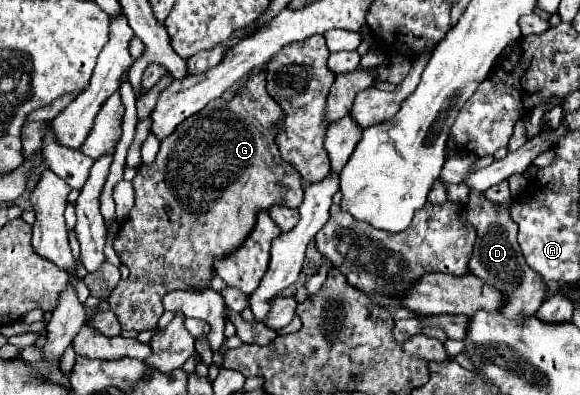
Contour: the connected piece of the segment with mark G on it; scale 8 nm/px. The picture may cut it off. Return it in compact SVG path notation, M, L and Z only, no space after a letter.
M264 71L252 73L252 77L244 85L244 89L238 91L232 101L224 101L224 99L210 101L200 113L188 117L184 123L180 123L176 127L176 131L170 137L166 137L160 143L160 151L158 151L158 155L156 155L156 159L154 159L152 165L138 169L136 177L132 179L132 185L136 189L136 201L134 201L134 207L132 207L128 219L120 223L120 229L118 229L116 241L114 241L114 251L118 253L122 265L126 265L130 269L130 275L128 275L126 281L120 281L116 285L116 289L108 297L110 309L118 315L122 329L134 329L134 331L150 331L150 329L156 329L158 327L156 323L158 323L158 319L164 313L162 297L166 293L176 291L176 289L182 289L182 291L202 291L202 289L206 289L210 285L212 277L214 277L214 257L226 257L226 253L232 253L234 249L238 249L238 245L242 245L242 241L246 241L246 237L254 229L256 217L258 217L260 211L270 211L272 205L286 205L290 209L298 209L298 205L302 203L302 193L304 193L302 191L302 177L280 157L280 151L278 151L278 147L274 143L274 135L276 135L274 133L274 123L280 121L282 117L284 117L282 115L282 109L276 107L276 103L266 93L266 73Z

